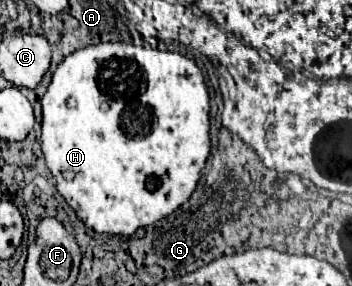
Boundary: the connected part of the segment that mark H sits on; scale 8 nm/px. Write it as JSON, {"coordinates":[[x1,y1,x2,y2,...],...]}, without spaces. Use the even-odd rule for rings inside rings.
{"coordinates":[[100,42,96,46,80,48,58,64,40,104,42,104,42,136,40,136,42,154,46,158,46,166,50,168,52,176,56,178,56,188,62,194,62,198,66,200,66,204,78,214,78,218,88,228,92,228,94,232,100,232,100,234,130,236,138,228,150,226,150,224,158,222,160,218,166,218,168,214,172,214,194,192,194,188,202,176,206,158,210,156,210,120,208,120,210,98,208,98,208,90,204,84,204,76,194,60,180,56,178,52,160,52,154,48,144,48,143,44,136,46,136,44,126,44,126,42]]}

